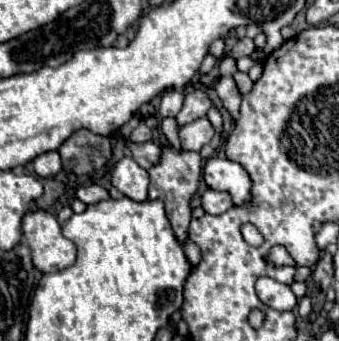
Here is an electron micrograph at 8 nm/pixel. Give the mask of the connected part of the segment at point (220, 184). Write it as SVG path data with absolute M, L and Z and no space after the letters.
M209 158L203 166L203 180L209 188L229 192L235 206L249 204L251 200L251 180L241 164L221 158Z

